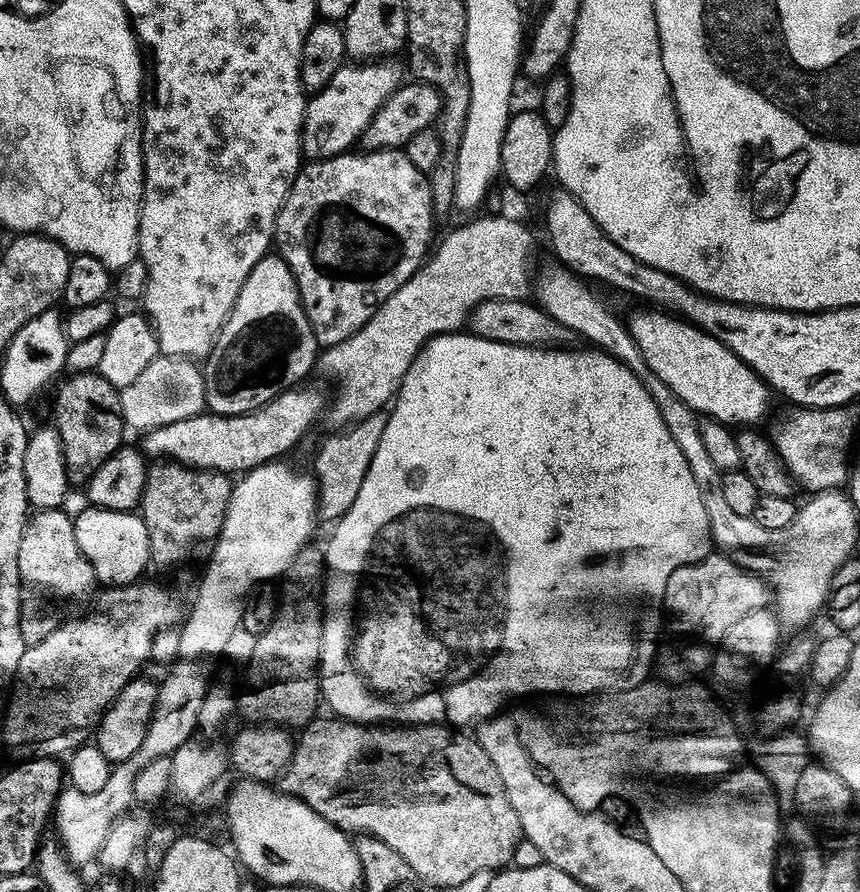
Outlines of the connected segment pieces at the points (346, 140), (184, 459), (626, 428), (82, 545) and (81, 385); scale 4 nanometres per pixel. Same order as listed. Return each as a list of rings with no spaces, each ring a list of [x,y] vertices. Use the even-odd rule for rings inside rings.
[[[382,58],[378,61],[345,64],[323,90],[313,93],[307,99],[300,146],[308,160],[338,156],[357,143],[377,110],[402,84],[404,68],[395,60]]]
[[[314,386],[304,387],[280,392],[261,408],[246,414],[219,416],[217,412],[205,410],[194,418],[182,418],[182,422],[170,422],[166,426],[147,429],[143,433],[143,451],[149,457],[176,461],[186,468],[227,474],[243,474],[263,464],[279,461],[299,442],[323,406],[325,409],[326,396],[324,400],[321,390]]]
[[[459,331],[432,337],[414,358],[408,373],[400,381],[400,391],[394,397],[396,405],[388,412],[385,432],[378,442],[369,469],[366,470],[365,481],[362,482],[358,496],[354,499],[354,504],[346,510],[344,516],[335,522],[332,537],[328,540],[328,549],[323,549],[322,552],[324,582],[322,585],[322,638],[320,639],[320,663],[318,665],[320,695],[326,708],[328,704],[329,710],[332,711],[329,713],[335,714],[341,721],[358,724],[395,722],[400,726],[444,724],[445,721],[452,726],[464,726],[460,724],[472,723],[475,725],[501,711],[509,703],[509,701],[507,702],[508,696],[528,696],[531,692],[552,692],[548,694],[625,692],[638,687],[639,684],[645,683],[649,679],[648,671],[650,673],[653,671],[654,657],[658,647],[656,615],[659,617],[662,612],[661,597],[666,590],[666,582],[670,578],[670,574],[674,574],[674,570],[678,570],[678,566],[698,562],[713,551],[710,522],[706,518],[706,506],[702,506],[702,494],[698,494],[694,474],[690,474],[690,466],[686,466],[686,458],[682,458],[682,450],[678,450],[678,442],[674,442],[674,438],[670,438],[670,430],[666,430],[666,422],[662,422],[662,414],[658,414],[658,406],[654,406],[654,398],[650,398],[646,386],[642,386],[640,379],[608,352],[602,352],[595,346],[576,347],[503,344]]]
[[[84,506],[80,513],[75,513],[72,525],[78,550],[82,550],[86,562],[90,562],[97,585],[120,588],[123,584],[133,584],[141,579],[140,574],[150,566],[151,548],[146,522],[135,511],[119,512]]]
[[[75,371],[70,375],[56,392],[52,424],[61,440],[67,477],[83,483],[110,454],[123,447],[126,425],[120,414],[119,391],[99,371]]]

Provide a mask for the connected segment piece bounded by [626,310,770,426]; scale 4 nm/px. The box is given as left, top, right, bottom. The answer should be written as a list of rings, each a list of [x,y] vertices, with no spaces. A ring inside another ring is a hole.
[[[662,310],[653,311],[636,312],[626,320],[629,334],[642,352],[642,358],[646,358],[646,366],[701,417],[729,426],[759,425],[770,397],[763,378],[750,370],[717,336],[711,336],[684,318]]]

